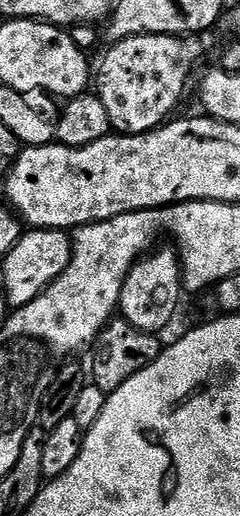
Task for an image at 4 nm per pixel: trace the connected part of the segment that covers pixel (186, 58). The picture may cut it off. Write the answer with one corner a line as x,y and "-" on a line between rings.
135,35
107,48
100,72
97,70
94,75
94,91
102,105
106,105
113,132
144,135
156,130
173,114
171,111
179,105
192,66
200,55
200,41
179,35

